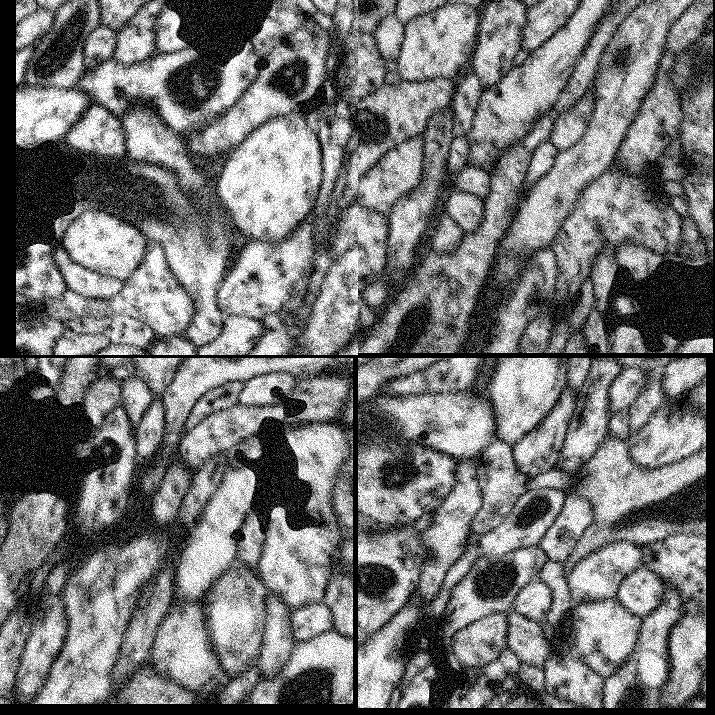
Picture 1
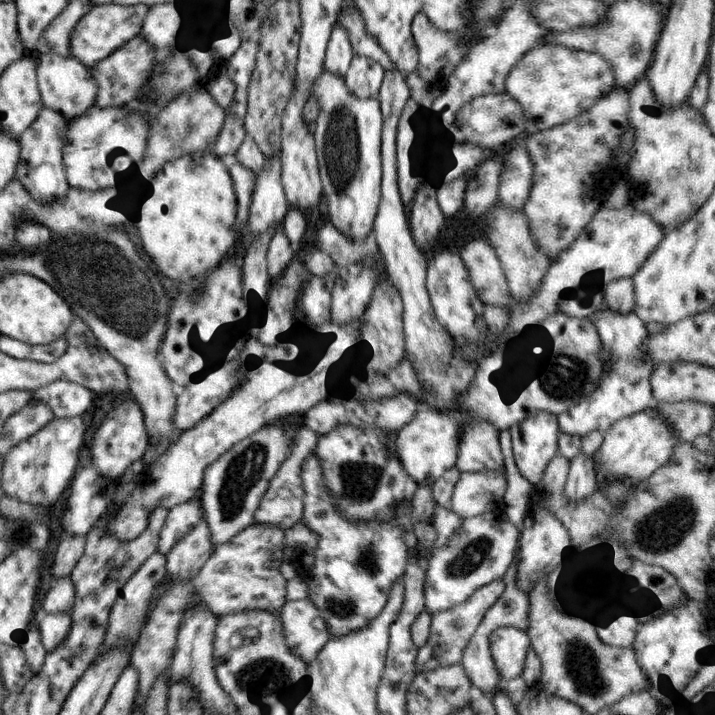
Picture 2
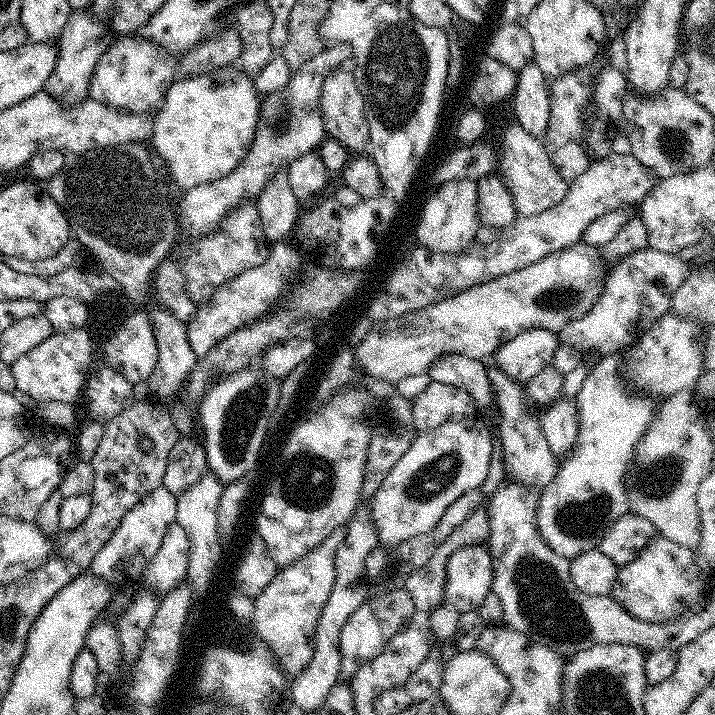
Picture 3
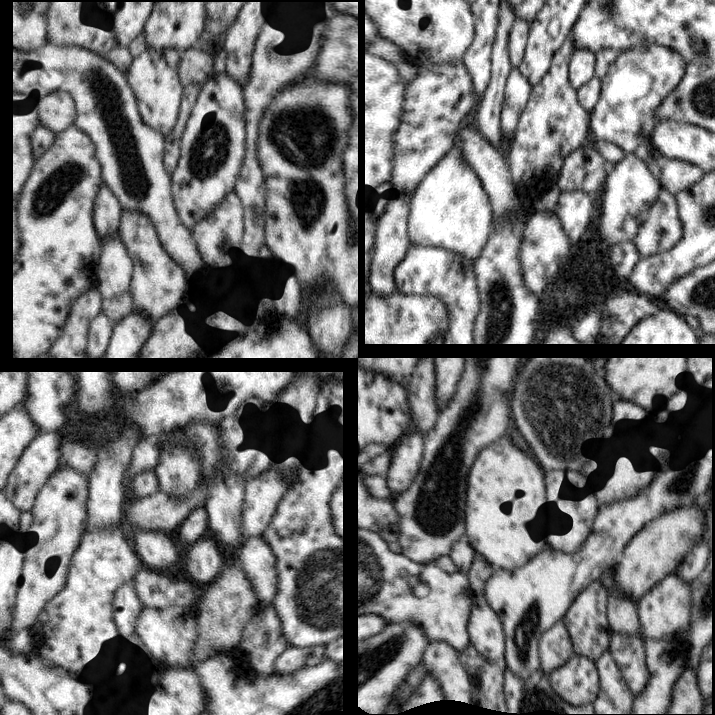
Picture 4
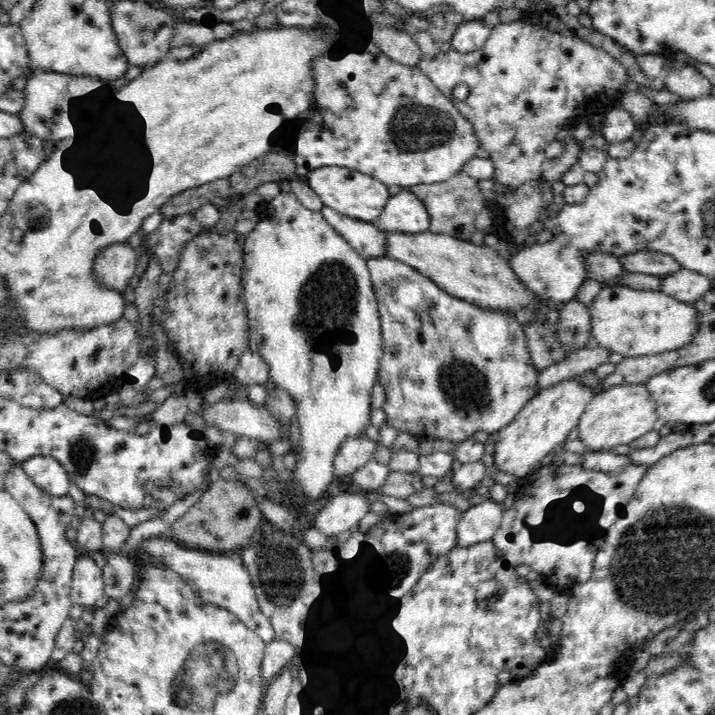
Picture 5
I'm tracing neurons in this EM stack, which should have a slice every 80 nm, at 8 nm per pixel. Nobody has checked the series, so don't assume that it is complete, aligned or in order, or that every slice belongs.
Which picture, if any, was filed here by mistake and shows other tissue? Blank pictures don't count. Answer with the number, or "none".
5

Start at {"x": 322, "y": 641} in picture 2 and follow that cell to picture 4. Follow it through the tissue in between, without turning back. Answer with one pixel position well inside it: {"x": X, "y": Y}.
{"x": 352, "y": 44}

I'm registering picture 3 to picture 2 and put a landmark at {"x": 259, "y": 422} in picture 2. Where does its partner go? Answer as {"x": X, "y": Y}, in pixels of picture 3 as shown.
{"x": 272, "y": 351}

